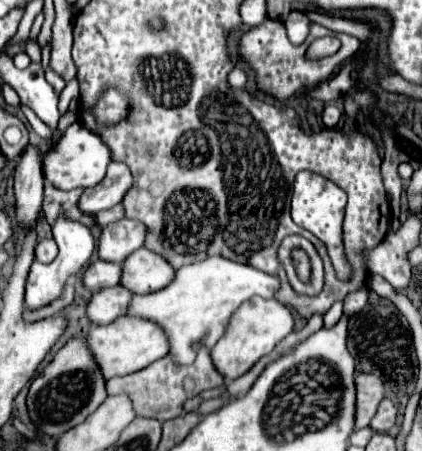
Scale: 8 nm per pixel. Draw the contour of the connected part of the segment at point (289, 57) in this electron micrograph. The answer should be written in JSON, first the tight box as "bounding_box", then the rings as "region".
{"bounding_box":[240,20,360,102],"region":[[[266,20],[266,24],[260,24],[258,28],[252,28],[248,30],[244,36],[242,36],[242,46],[240,46],[240,52],[244,56],[244,60],[256,70],[258,74],[258,86],[276,96],[279,102],[285,102],[297,93],[301,88],[306,86],[316,85],[324,80],[330,78],[332,70],[342,64],[344,60],[352,58],[358,48],[360,48],[360,40],[354,38],[354,36],[346,36],[346,34],[338,34],[338,40],[342,42],[340,46],[340,52],[336,52],[334,56],[328,56],[328,58],[322,58],[322,60],[316,60],[316,62],[310,62],[304,58],[304,52],[306,48],[316,40],[316,38],[322,38],[322,36],[328,36],[328,28],[324,26],[310,26],[310,34],[306,38],[304,44],[300,46],[294,46],[288,36],[286,36],[286,28],[280,20]]]}

